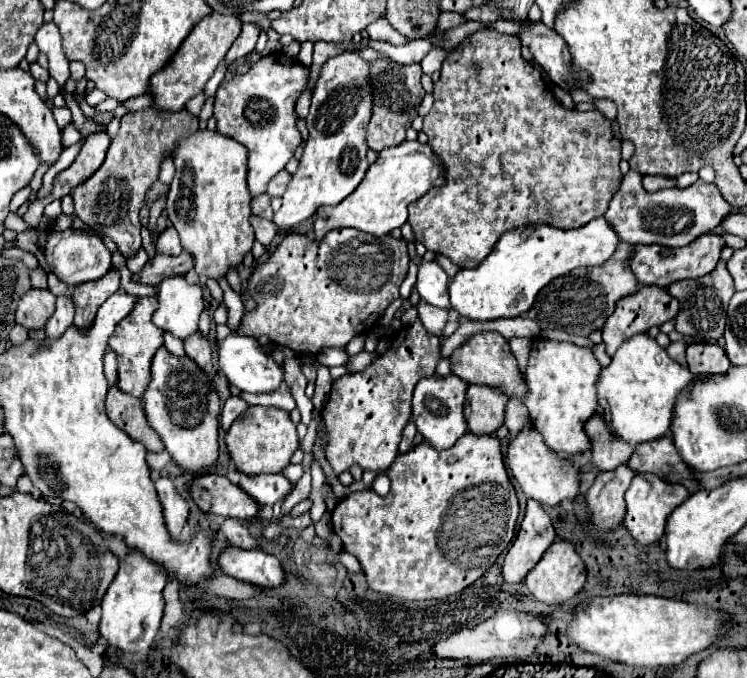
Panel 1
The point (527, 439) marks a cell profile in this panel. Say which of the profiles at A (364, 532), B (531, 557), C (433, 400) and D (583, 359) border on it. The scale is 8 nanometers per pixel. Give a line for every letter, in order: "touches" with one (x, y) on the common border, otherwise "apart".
A: touches (507, 469)
B: touches (537, 501)
C: apart
D: touches (546, 443)

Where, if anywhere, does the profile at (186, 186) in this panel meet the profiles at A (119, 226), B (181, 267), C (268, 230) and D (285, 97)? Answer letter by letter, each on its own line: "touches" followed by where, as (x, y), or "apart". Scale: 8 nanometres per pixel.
A: touches (180, 138)
B: touches (192, 257)
C: touches (252, 227)
D: touches (247, 157)

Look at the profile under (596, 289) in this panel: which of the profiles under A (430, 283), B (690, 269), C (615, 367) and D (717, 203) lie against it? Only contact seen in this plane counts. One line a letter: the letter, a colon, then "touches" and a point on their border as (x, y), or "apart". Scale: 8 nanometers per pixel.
A: apart
B: touches (630, 267)
C: apart
D: touches (628, 243)

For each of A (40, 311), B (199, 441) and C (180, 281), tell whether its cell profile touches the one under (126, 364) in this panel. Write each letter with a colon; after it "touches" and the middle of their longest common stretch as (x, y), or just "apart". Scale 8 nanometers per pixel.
A: apart
B: touches (149, 369)
C: touches (153, 313)

